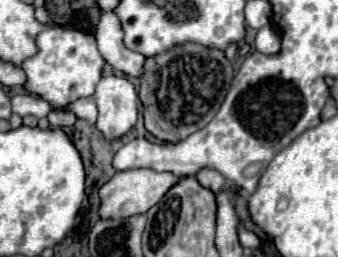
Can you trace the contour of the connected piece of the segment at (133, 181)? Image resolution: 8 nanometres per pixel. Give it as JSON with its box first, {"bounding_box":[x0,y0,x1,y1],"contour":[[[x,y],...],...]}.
{"bounding_box":[100,169,180,217],"contour":[[[128,169],[116,173],[102,189],[100,189],[100,217],[132,217],[138,213],[146,213],[154,207],[172,185],[180,179],[172,173],[158,173],[154,169]]]}

